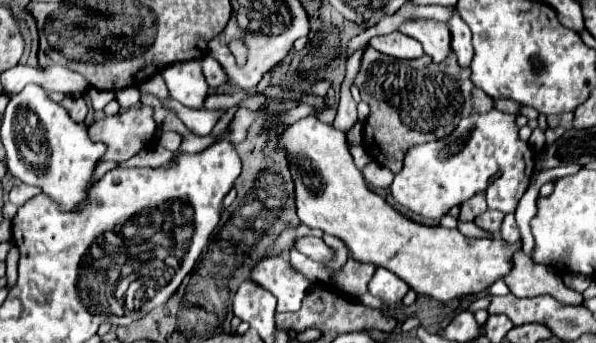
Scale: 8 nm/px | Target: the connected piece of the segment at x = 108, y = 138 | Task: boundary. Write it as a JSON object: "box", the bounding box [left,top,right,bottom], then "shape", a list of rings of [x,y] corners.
{"box":[89,106,157,162],"shape":[[[133,106],[121,110],[115,116],[101,118],[89,126],[89,138],[107,144],[107,152],[101,158],[121,162],[139,154],[145,146],[153,144],[157,138],[157,122],[153,118],[153,108]]]}

